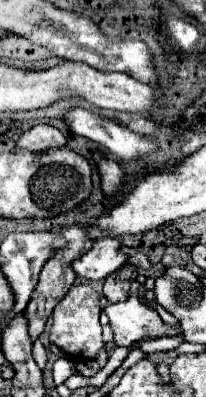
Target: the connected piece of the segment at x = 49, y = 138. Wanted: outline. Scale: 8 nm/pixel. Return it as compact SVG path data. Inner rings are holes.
M34 126L34 128L26 130L18 140L20 148L32 150L32 152L42 152L42 150L48 150L54 146L58 148L64 144L66 144L66 136L54 126Z

